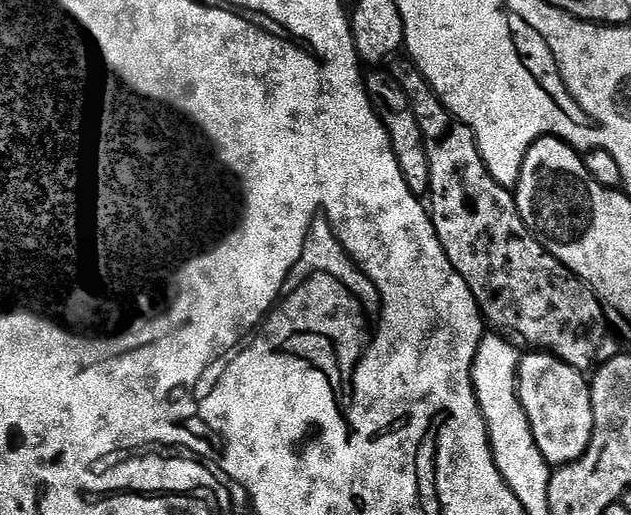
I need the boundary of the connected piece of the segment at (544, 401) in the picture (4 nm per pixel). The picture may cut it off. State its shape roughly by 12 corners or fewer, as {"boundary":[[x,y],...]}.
{"boundary":[[547,351],[524,353],[518,396],[553,468],[592,440],[590,381]]}

